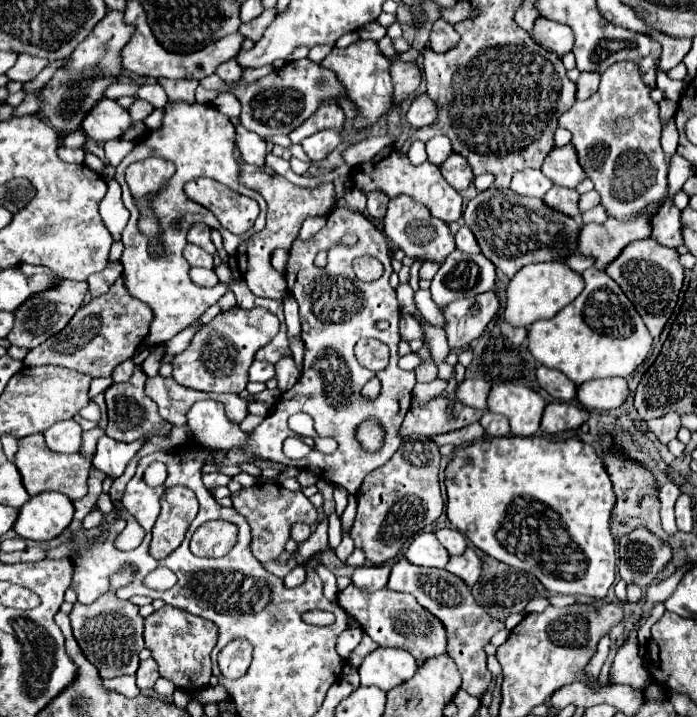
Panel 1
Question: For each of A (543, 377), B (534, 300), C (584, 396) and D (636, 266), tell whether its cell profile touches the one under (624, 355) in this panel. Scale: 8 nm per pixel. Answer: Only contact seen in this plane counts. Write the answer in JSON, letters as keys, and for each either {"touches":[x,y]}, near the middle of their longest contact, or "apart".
{"A":{"touches":[560,371]},"B":{"touches":[564,306]},"C":{"touches":[599,377]},"D":{"touches":[631,302]}}

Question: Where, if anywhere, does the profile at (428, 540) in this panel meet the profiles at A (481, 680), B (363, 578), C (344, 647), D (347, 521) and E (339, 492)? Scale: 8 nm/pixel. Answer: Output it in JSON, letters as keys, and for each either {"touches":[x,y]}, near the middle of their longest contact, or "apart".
{"A":{"touches":[422,566]},"B":"apart","C":"apart","D":"apart","E":"apart"}

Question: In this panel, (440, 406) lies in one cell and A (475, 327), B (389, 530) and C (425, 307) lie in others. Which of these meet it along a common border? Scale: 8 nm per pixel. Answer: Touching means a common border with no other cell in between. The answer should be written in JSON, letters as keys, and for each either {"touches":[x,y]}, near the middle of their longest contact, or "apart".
{"A":"apart","B":{"touches":[417,433]},"C":"apart"}

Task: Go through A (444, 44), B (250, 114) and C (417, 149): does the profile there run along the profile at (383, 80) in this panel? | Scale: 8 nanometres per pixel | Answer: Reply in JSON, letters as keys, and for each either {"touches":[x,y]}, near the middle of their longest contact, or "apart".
{"A":"apart","B":{"touches":[337,78]},"C":"apart"}

